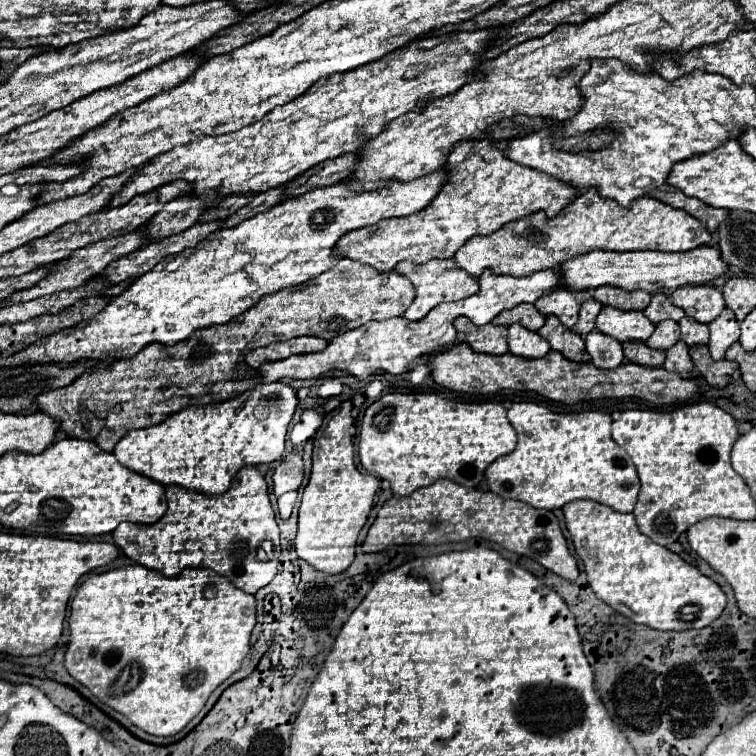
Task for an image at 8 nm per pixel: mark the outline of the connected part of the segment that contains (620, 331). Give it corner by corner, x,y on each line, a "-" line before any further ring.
603,307
597,315
597,329
617,341
647,341
653,333
653,323
641,311
621,311

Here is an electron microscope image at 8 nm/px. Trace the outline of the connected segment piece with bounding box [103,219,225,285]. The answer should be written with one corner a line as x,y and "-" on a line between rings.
217,219
217,221
209,221
209,223
195,223
189,229
185,229
183,233
171,235
171,239
151,241
151,243
147,243
147,247
141,247
139,251
133,251
131,255
111,263
111,267
107,267
107,271
103,271
103,275
107,275
107,279
111,279
111,283
115,283
115,285
129,277
141,277
147,271
151,271
167,255
175,255
175,253
183,251
185,247
197,245
199,241
205,239
205,235
221,229
223,225
225,225
225,219

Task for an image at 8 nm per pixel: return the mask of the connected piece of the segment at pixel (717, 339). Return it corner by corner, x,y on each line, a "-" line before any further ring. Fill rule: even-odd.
725,309
717,319
709,323
711,331
711,341
709,341
709,351
715,361
723,359
727,347
739,339
739,321
735,319
731,309

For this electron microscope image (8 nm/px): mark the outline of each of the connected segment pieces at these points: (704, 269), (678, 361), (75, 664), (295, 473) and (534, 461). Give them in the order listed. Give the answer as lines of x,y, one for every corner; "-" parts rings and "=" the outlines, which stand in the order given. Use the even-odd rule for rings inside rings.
701,245
687,253
661,253
661,251
589,251
587,255
579,255
579,259
571,259
567,265
559,265
563,271
563,283
569,289
589,289
599,285
613,285
627,291
643,289
647,293
657,293
659,289
677,289
685,283
703,285
709,283
723,273
727,273
727,263
721,259
721,251
715,245
=
677,341
673,347
669,347
665,351
665,369
673,371
673,373
687,373
693,369
691,357
689,357
689,347
685,341
=
129,565
123,569
111,569
107,573
89,577
75,591
75,597
71,601
71,617
69,617
71,637
69,637
69,645
67,645
67,653
65,653
65,667
95,697
99,697
103,703
107,703
115,711
123,713
133,725
137,725
139,729
143,729
151,735
167,737
167,735
179,733
201,711
201,707
205,705
211,691
241,667
241,661
249,653
249,637
251,637
253,625
255,625
255,597
237,589
233,583
227,583
227,579
215,575
213,571
183,569
175,577
163,577
157,571
145,569
143,565
=
291,453
287,455
277,467
275,467
275,473
273,473
273,491
275,495
283,495
287,491
295,491
299,489
299,485
303,483
303,461
301,461
301,455
297,453
=
521,401
513,403
507,415
517,431
517,447
487,467
489,491
539,509
559,509
575,499
591,499
619,513
633,511
639,477
631,457
611,437
609,413
555,413
539,403

